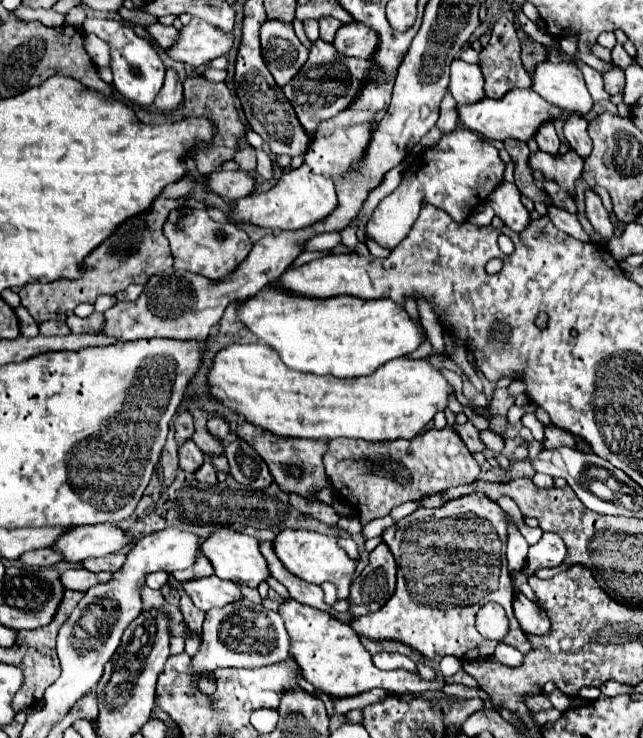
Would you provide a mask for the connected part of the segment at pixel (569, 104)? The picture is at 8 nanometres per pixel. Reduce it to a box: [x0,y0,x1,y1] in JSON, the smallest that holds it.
[533,64,594,116]

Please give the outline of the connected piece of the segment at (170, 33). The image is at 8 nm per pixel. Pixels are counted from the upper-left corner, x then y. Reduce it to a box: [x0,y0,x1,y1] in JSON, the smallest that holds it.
[149,24,179,50]

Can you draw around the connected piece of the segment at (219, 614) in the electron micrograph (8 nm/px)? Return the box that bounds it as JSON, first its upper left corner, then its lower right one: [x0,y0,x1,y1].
[189,600,289,674]

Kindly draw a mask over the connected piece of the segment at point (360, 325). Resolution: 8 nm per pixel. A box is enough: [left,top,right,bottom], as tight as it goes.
[239,286,425,378]

